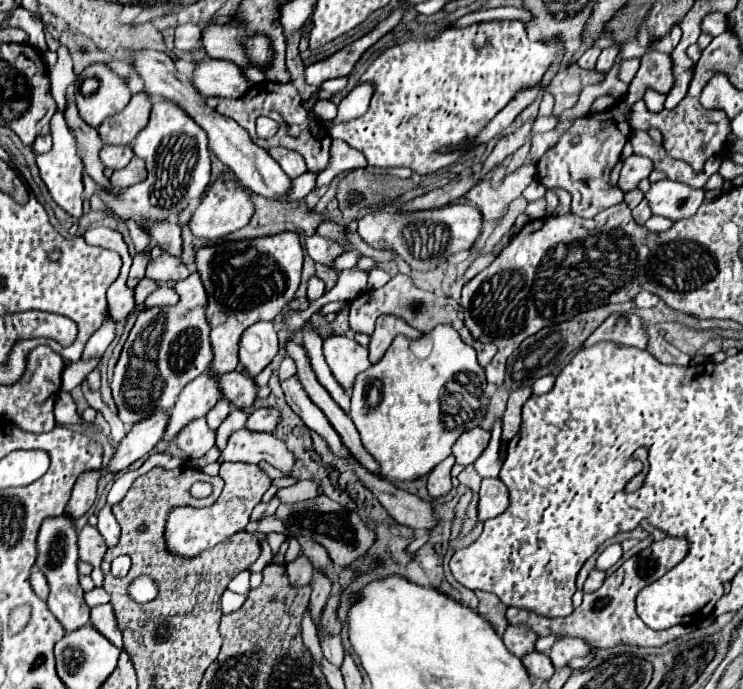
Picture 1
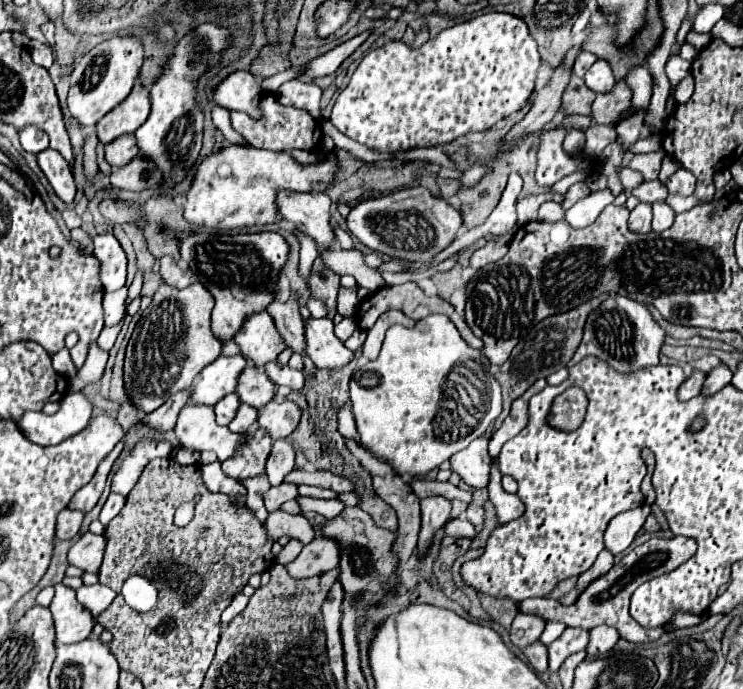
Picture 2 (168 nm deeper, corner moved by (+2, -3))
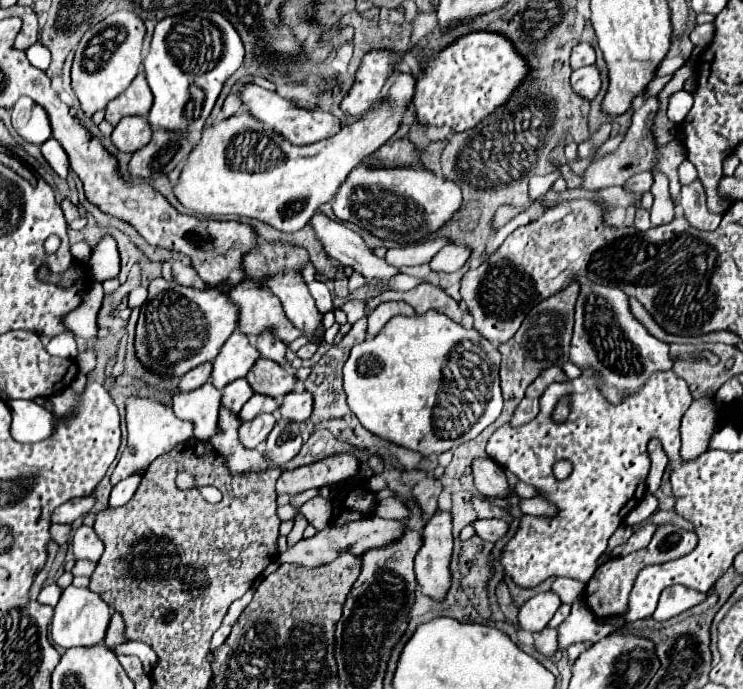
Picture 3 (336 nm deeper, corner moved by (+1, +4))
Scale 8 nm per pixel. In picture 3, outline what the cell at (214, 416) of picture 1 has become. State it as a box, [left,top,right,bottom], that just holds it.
[222,379,254,415]

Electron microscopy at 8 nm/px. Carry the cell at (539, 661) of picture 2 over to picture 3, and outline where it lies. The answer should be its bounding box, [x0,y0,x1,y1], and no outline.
[534,629,556,657]

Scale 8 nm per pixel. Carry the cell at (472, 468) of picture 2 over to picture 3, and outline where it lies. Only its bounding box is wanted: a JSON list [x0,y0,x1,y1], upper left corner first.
[472,457,510,497]

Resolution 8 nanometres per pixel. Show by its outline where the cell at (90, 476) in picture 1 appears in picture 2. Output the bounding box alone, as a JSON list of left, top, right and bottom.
[57,510,83,540]

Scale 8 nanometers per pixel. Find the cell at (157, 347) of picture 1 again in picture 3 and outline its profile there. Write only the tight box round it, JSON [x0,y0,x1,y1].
[134,277,238,377]

